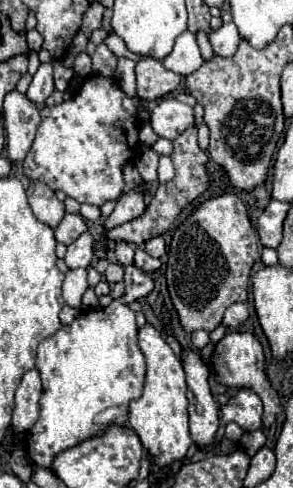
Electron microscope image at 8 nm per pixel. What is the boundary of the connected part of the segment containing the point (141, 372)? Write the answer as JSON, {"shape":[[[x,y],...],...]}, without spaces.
{"shape":[[[127,265],[124,270],[125,294],[119,299],[113,299],[107,307],[83,311],[71,325],[63,325],[55,335],[47,337],[39,343],[37,349],[37,369],[43,383],[41,393],[41,415],[33,429],[27,433],[27,453],[33,461],[33,467],[51,469],[51,463],[57,453],[75,447],[79,441],[89,439],[93,435],[103,433],[103,425],[97,423],[101,411],[109,407],[117,407],[123,411],[121,417],[115,417],[115,423],[125,425],[127,421],[127,405],[131,399],[139,399],[143,393],[145,381],[145,357],[137,345],[137,323],[135,313],[129,309],[129,304],[139,298],[145,298],[153,291],[153,279],[137,269],[135,265]]]}

